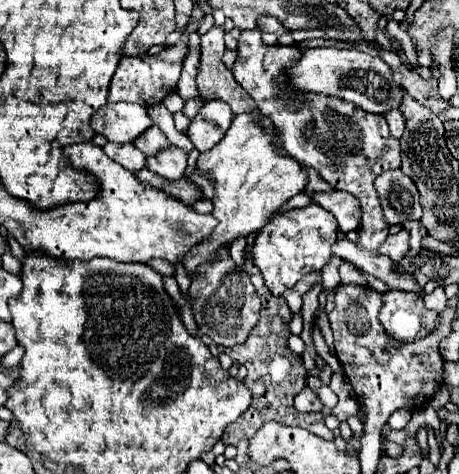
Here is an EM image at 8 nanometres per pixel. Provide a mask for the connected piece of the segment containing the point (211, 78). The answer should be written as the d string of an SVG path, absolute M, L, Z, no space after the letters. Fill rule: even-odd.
M214 25L210 31L200 35L200 73L196 77L198 91L208 99L222 99L232 107L232 113L244 113L250 111L258 115L258 109L250 95L238 85L232 71L224 65L222 53L224 53L224 29Z

